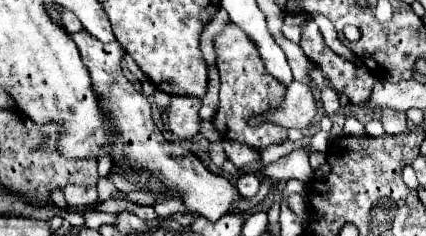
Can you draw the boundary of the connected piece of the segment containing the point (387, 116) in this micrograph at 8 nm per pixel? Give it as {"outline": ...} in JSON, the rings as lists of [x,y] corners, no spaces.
{"outline":[[[384,110],[382,112],[382,126],[388,134],[402,134],[402,132],[408,130],[404,112],[394,112],[394,110]]]}

